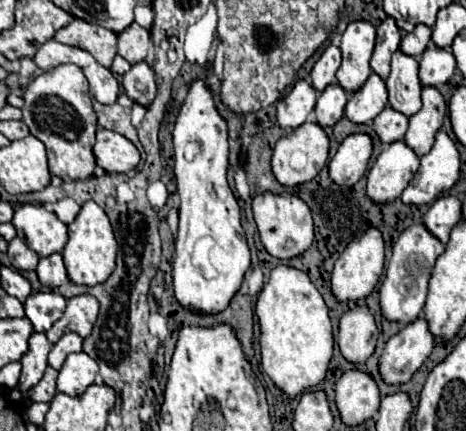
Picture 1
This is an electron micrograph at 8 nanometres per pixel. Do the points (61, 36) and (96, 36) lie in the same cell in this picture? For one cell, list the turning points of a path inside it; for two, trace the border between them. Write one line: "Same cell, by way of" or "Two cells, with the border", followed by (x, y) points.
Same cell, by way of (78, 32)

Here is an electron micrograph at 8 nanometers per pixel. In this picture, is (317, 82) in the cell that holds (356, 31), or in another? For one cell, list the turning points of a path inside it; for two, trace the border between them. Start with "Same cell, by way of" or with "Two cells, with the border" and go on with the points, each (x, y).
Two cells, with the border (336, 83), (336, 73), (337, 70), (339, 70), (339, 68), (341, 67), (342, 62), (342, 52), (340, 51), (340, 47), (338, 44)

